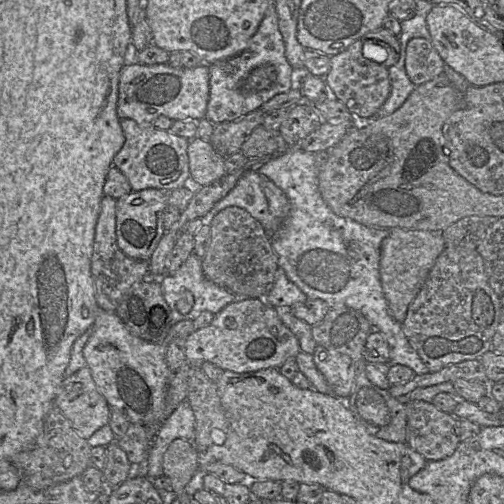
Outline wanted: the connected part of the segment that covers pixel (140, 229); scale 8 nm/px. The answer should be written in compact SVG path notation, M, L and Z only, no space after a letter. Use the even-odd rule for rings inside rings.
M186 187L176 189L148 188L131 191L116 201L116 237L119 249L128 257L149 261L158 243L164 235L163 214L167 206L172 205L181 212L186 209L193 197Z

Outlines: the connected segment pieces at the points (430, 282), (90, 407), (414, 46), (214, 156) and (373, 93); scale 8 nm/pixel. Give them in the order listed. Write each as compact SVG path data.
M446 247L438 256L424 284L410 303L402 327L429 373L466 360L479 359L492 346L501 310L500 296L491 288L481 255L471 248Z
M87 366L65 377L55 404L74 430L86 440L109 424L111 407L99 392Z
M412 38L406 47L405 70L409 79L419 86L444 72L444 61L430 40Z
M198 137L191 139L187 155L190 178L200 186L211 184L227 173L224 157L215 151L210 142Z
M365 38L353 42L341 53L330 57L331 68L324 77L333 98L343 103L358 120L370 120L389 97L391 84L388 68L363 56Z

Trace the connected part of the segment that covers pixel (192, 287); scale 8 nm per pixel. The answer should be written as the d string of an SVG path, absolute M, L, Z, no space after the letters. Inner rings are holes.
M194 253L188 257L177 271L166 273L163 277L161 277L161 291L164 300L169 306L169 326L173 326L183 320L193 321L203 311L209 311L213 314L217 314L228 304L247 298L235 295L207 279L202 270L202 259L197 257ZM184 291L190 291L194 297L194 305L186 314L180 313L176 307L180 294Z

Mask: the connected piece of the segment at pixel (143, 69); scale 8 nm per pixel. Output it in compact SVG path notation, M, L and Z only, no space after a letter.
M135 63L131 65L124 65L123 68L120 71L119 75L119 84L118 84L118 102L117 102L117 115L118 118L121 119L132 119L137 124L141 126L149 126L153 124L153 122L159 117L159 116L166 116L172 121L180 120L180 121L200 121L205 118L206 110L207 110L207 104L209 100L209 65L205 63L201 63L198 67L195 68L172 68L168 64L157 64L157 65L143 65L141 63Z

